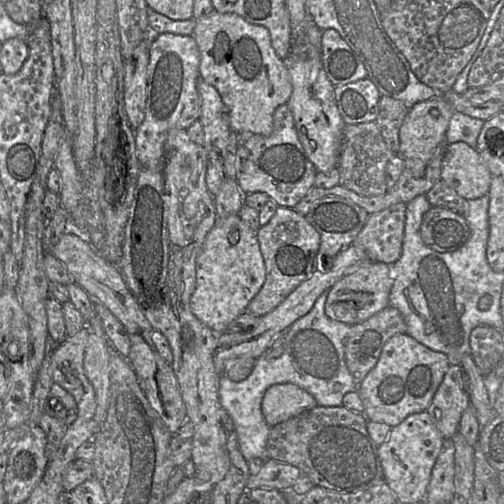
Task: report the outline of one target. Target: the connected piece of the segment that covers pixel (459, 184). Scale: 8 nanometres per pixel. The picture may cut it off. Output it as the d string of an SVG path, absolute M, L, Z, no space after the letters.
M459 141L446 144L441 180L466 200L488 194L492 174L476 148Z

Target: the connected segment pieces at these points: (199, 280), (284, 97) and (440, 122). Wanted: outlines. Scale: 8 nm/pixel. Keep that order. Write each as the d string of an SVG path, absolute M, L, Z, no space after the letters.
M238 214L217 218L196 258L195 270L196 282L190 298L190 309L205 326L217 334L222 333L234 319L246 311L248 304L265 281L265 265L256 232L252 231Z
M215 10L195 21L192 36L200 52L199 77L220 94L228 112L231 131L269 136L273 131L274 111L280 105L288 103L292 94L292 83L287 62L282 60L272 47L268 29L251 24L235 13L219 13Z
M437 95L430 100L418 102L410 107L400 128L398 154L403 157L405 165L415 178L424 176L426 166L435 149L445 143L449 121L455 112L443 95Z

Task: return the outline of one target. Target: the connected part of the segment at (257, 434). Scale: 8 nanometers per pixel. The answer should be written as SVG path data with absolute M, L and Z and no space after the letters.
M324 291L312 309L284 332L286 346L281 356L274 359L264 356L257 358L249 376L239 382L220 375L219 402L234 423L239 450L246 461L268 458L266 444L270 426L263 417L261 402L270 386L296 384L310 393L319 406L331 407L341 406L344 395L358 387L345 362L344 342L351 325L332 320L325 314L327 297L328 291Z

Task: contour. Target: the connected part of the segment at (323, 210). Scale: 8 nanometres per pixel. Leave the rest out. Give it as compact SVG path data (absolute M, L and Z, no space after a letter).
M328 196L317 200L305 216L320 235L320 247L315 259L315 271L329 271L335 257L343 249L352 245L365 225L369 214L350 200Z

